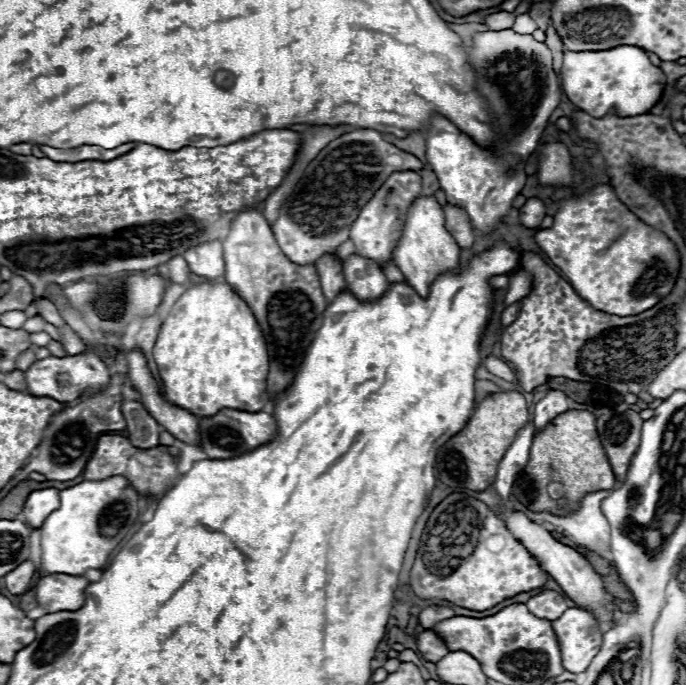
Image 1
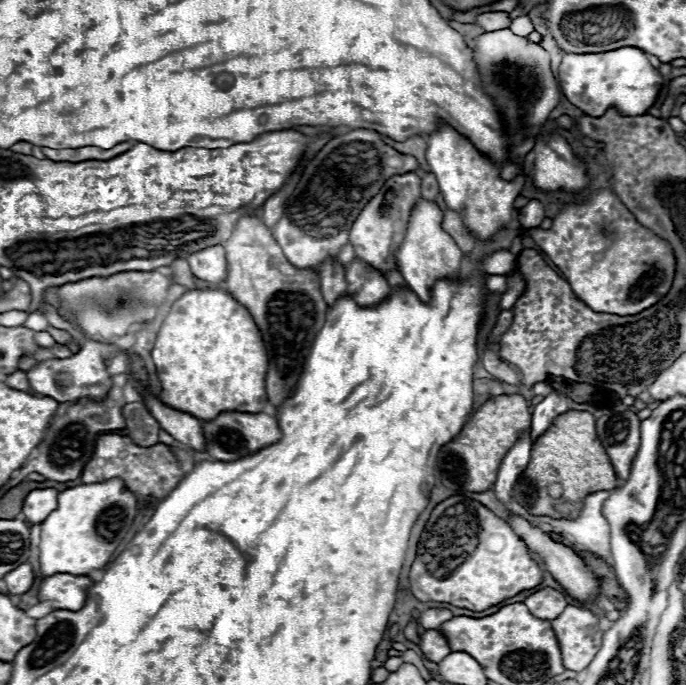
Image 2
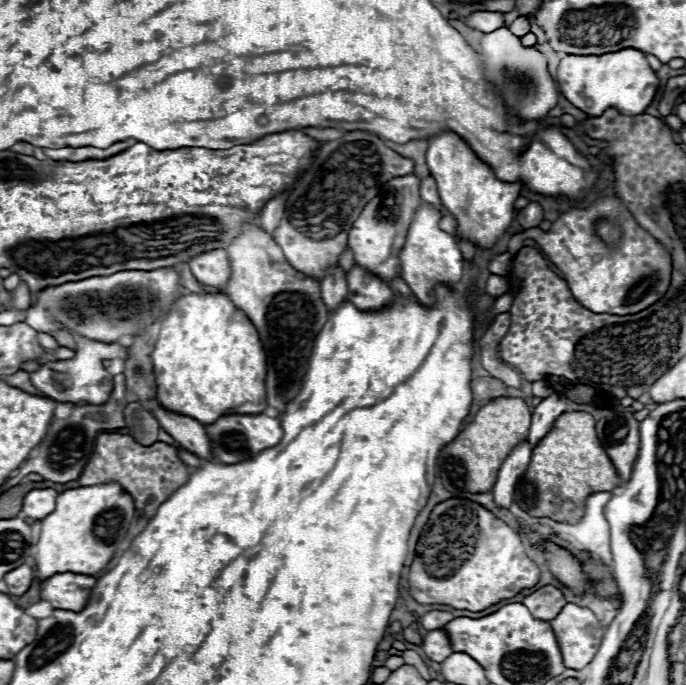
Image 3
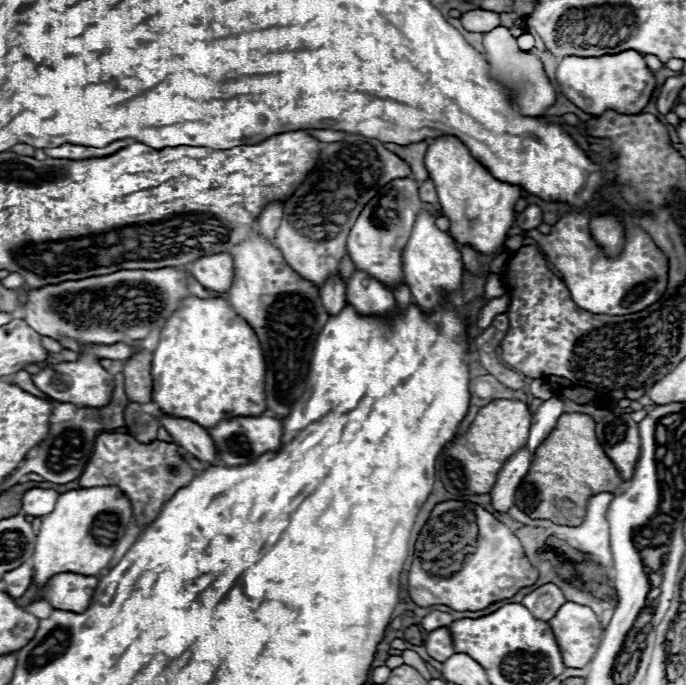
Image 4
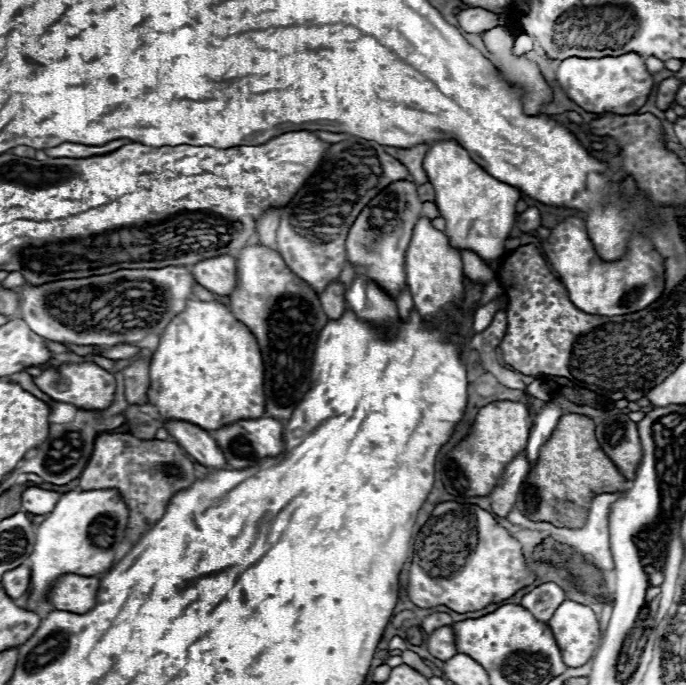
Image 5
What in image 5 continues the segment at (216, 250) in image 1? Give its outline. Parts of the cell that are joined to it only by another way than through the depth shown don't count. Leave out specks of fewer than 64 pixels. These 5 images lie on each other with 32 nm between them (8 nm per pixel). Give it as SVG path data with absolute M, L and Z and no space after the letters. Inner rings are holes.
M232 256L202 260L192 266L192 274L200 286L220 298L230 298L232 290L236 290L236 260Z

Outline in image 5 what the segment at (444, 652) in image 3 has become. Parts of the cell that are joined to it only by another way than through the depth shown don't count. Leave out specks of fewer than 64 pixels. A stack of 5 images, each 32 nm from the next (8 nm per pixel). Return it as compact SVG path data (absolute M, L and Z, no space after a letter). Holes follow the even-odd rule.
M442 626L442 628L434 630L428 636L428 650L438 660L448 660L448 658L452 658L452 654L458 654L452 626Z

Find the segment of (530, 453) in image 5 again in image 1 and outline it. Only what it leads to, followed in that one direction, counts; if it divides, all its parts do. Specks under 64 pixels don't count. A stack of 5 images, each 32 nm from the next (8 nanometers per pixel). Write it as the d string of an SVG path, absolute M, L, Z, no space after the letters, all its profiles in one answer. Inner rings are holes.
M552 390L548 392L536 406L534 406L534 414L532 414L532 422L534 422L534 434L542 432L558 414L568 410L568 396L560 390Z

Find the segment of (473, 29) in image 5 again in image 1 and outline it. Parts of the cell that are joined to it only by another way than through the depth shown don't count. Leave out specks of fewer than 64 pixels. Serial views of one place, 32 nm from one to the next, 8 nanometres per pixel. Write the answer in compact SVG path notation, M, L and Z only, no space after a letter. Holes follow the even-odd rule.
M494 12L494 14L484 16L482 24L490 30L504 30L504 28L512 28L514 16L510 12Z

